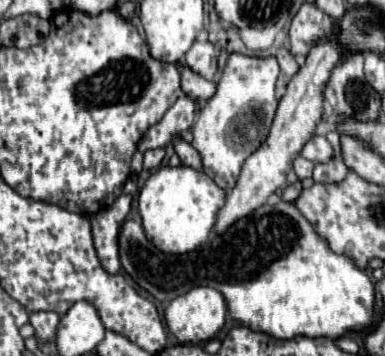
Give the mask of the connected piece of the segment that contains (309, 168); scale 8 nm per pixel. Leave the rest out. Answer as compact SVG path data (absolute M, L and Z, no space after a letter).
M297 157L297 159L295 159L295 163L293 163L293 171L297 173L297 177L299 177L299 179L311 177L311 173L313 173L313 163L311 163L311 161L307 161L307 159L303 159L303 157Z

